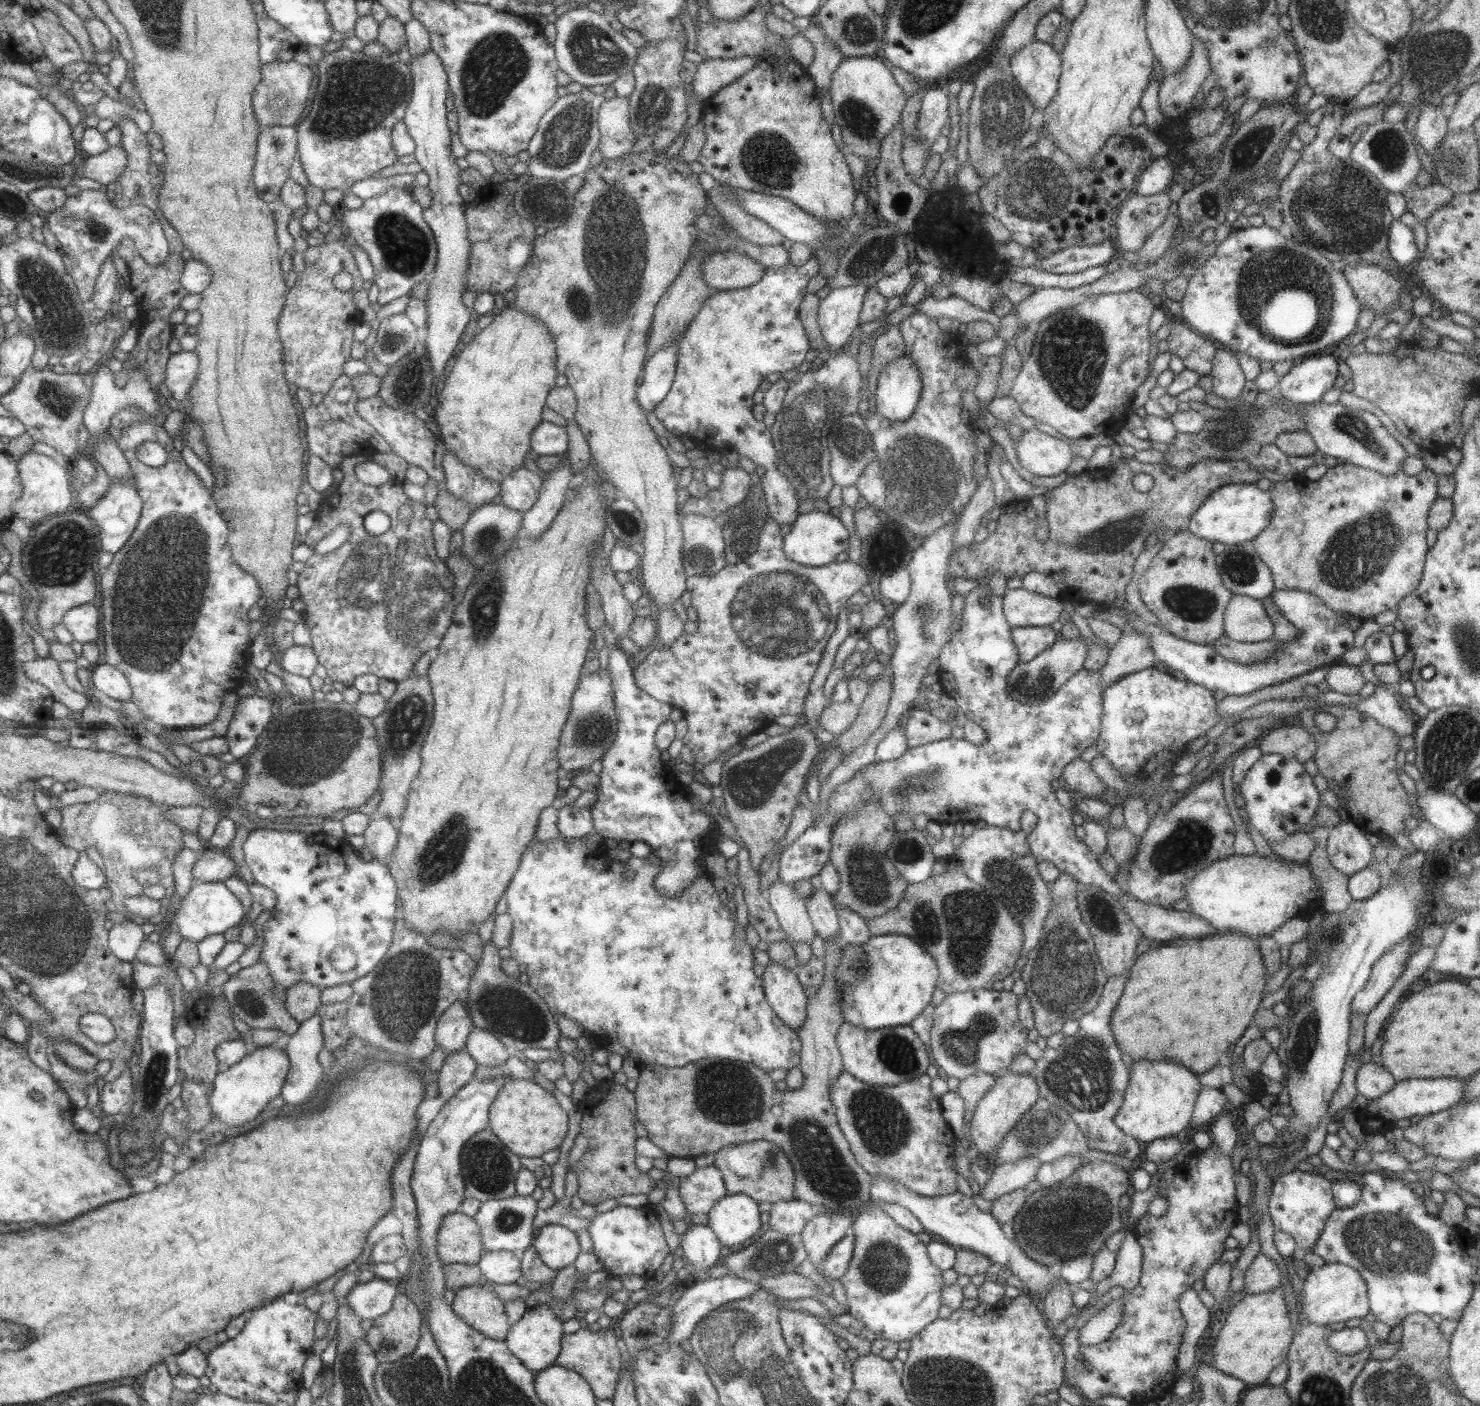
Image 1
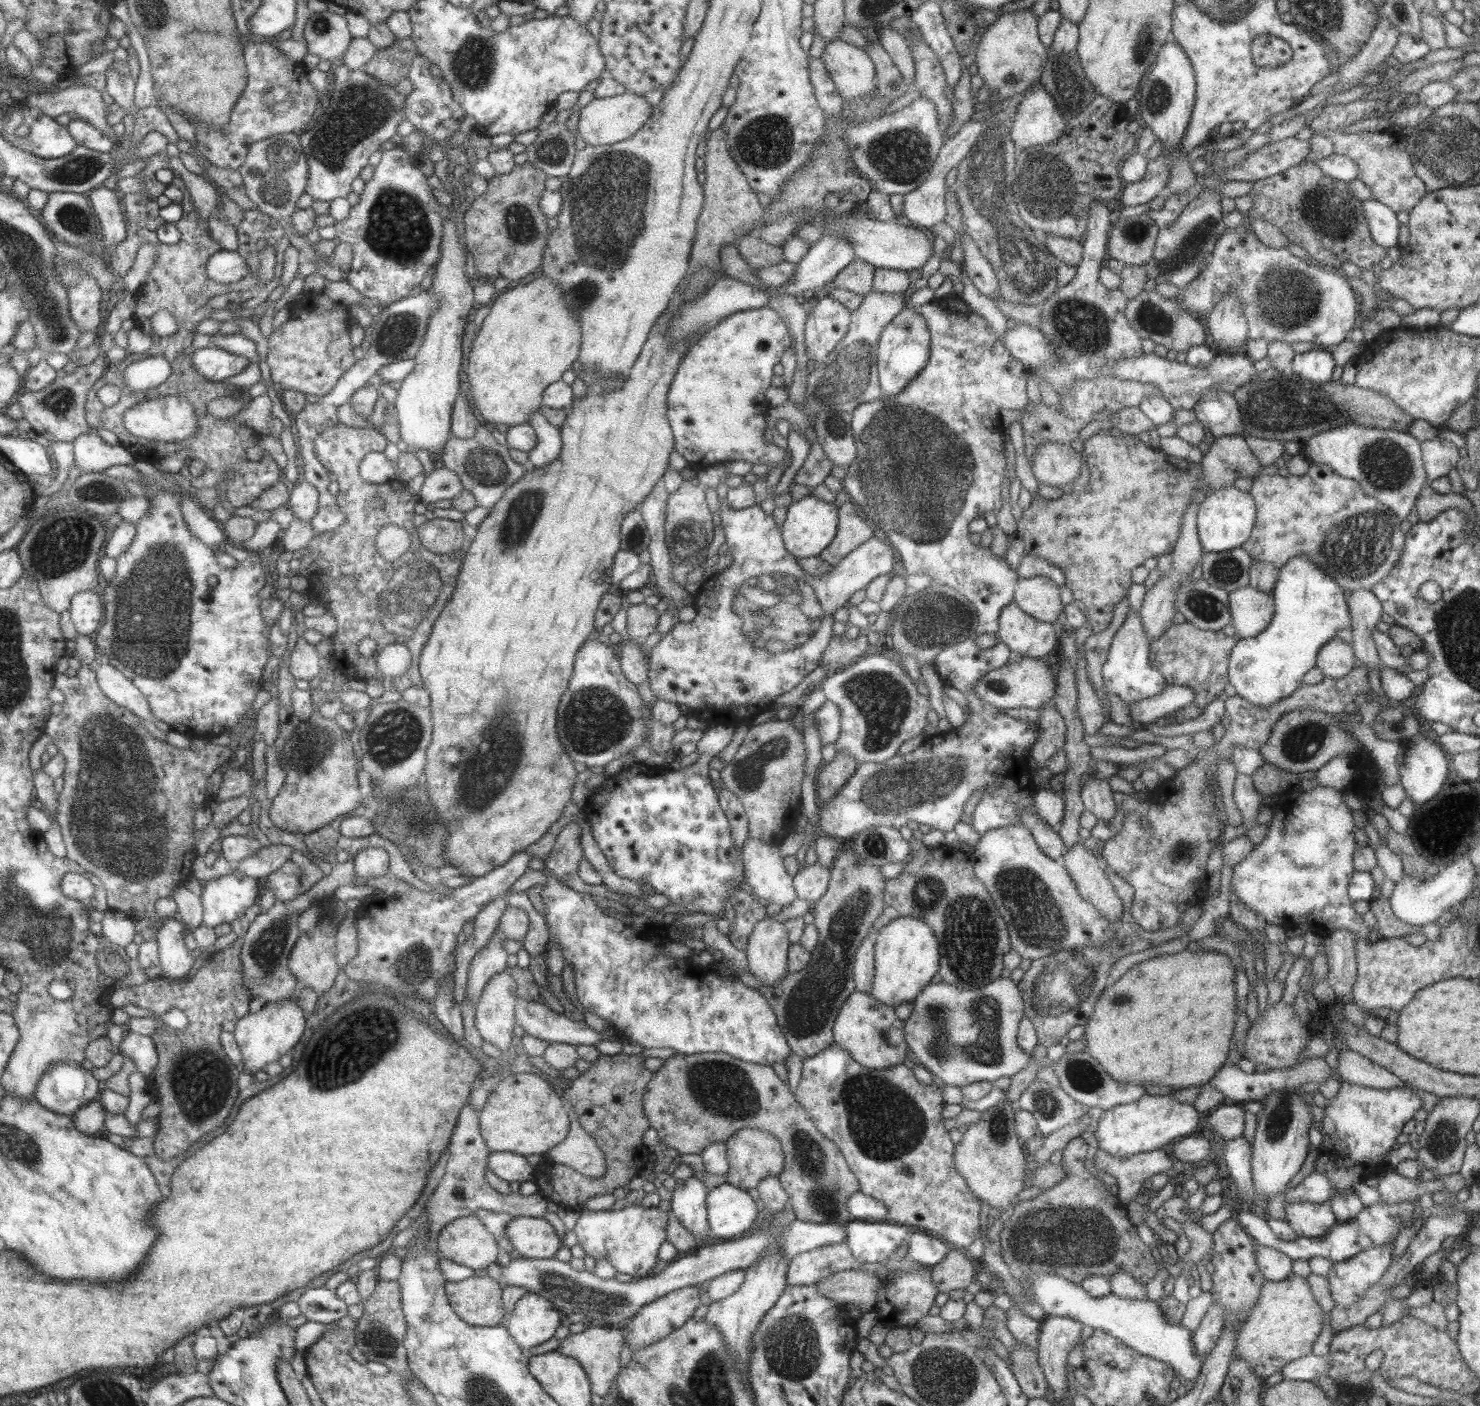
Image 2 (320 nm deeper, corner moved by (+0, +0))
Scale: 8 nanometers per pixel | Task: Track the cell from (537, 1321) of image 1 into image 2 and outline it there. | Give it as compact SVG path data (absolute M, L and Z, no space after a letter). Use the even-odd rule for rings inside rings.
M527 1292L516 1300L506 1317L506 1327L523 1351L549 1340L560 1325L559 1311L552 1302Z

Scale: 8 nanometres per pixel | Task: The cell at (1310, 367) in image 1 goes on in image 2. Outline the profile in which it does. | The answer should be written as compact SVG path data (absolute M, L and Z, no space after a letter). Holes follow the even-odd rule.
M1317 349L1303 353L1295 353L1291 359L1288 372L1292 376L1323 384L1331 381L1331 372L1336 366L1334 359L1327 351Z

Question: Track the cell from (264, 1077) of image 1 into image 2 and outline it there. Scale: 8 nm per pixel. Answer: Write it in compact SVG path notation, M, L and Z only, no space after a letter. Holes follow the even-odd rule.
M290 998L276 1003L267 1003L256 1013L249 1013L240 1018L234 1034L242 1048L247 1072L253 1074L257 1070L263 1071L269 1063L277 1062L283 1054L295 1048L307 1028L307 1017L303 1008L297 1004L297 999Z

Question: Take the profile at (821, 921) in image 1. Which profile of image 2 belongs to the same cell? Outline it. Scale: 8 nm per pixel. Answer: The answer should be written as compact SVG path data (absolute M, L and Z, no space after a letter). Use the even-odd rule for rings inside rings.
M813 863L803 866L792 876L796 898L808 903L809 910L827 890L830 868Z

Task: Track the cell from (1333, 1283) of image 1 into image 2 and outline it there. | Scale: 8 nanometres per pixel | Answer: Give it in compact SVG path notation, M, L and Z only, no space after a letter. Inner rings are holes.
M1393 1242L1358 1252L1351 1258L1334 1263L1326 1276L1335 1305L1353 1304L1392 1263Z

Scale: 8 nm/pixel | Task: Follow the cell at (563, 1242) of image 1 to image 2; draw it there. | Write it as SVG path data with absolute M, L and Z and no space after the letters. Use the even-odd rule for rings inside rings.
M511 1217L500 1230L511 1244L514 1255L523 1258L551 1258L560 1247L559 1237L544 1218Z

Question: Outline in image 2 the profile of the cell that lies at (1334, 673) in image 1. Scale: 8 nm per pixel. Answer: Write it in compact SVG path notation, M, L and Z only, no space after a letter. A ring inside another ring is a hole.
M1336 636L1324 642L1316 654L1316 667L1324 677L1345 676L1356 665L1356 662L1351 645Z

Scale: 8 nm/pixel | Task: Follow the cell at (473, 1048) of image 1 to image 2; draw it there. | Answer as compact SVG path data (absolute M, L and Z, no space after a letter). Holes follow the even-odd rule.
M506 969L486 982L474 1004L474 1026L480 1038L502 1053L511 1049L511 1036L516 1026L514 1008L518 999L515 981Z

